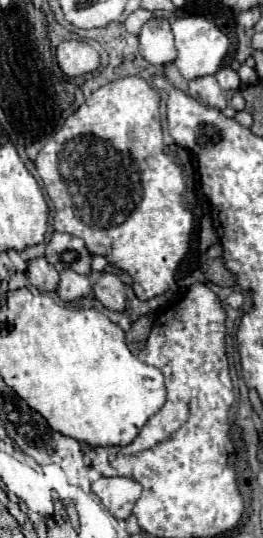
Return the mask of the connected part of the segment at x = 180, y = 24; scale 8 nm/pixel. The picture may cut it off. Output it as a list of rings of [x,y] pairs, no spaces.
[[[205,17],[177,19],[173,21],[173,35],[175,35],[175,49],[177,49],[175,65],[185,79],[195,79],[195,77],[217,73],[217,69],[221,67],[221,61],[227,55],[229,39],[215,27],[213,21],[207,21]]]

